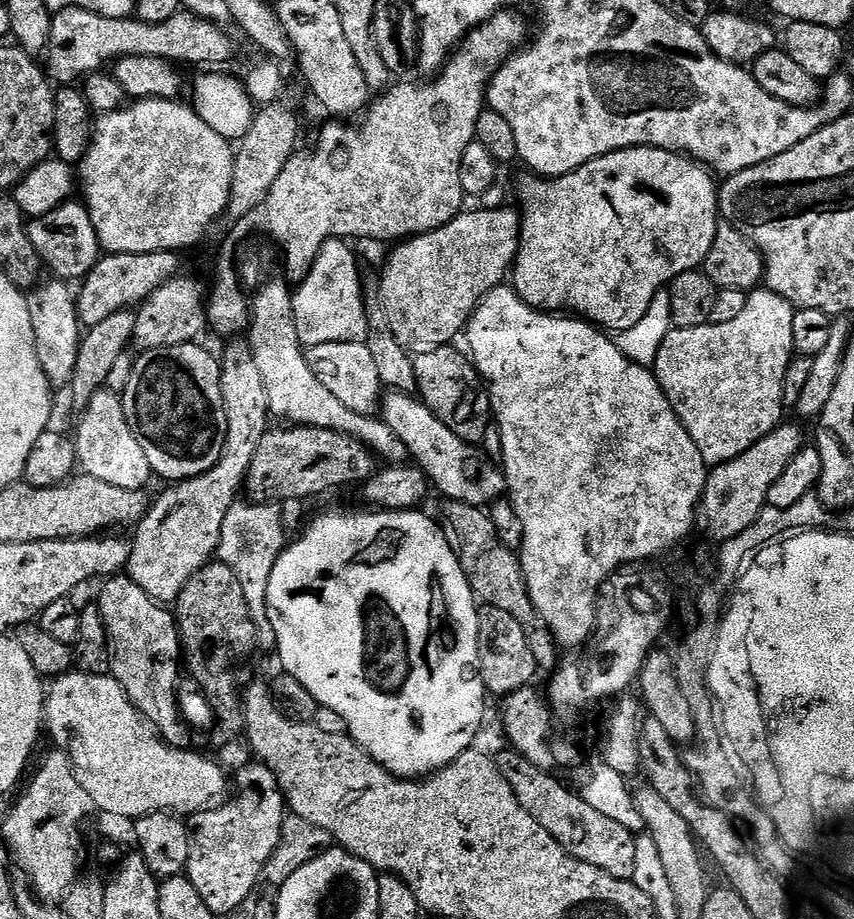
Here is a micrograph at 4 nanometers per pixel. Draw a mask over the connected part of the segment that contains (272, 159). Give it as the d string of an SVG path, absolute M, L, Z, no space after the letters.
M284 102L265 104L257 111L250 130L238 141L238 147L235 149L234 182L227 211L229 217L239 218L250 214L250 210L257 208L262 198L270 194L270 186L274 186L278 174L282 174L286 162L290 162L292 153L297 151L296 139L299 136L300 124Z

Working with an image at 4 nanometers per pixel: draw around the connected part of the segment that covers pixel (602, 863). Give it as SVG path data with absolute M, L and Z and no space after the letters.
M507 751L495 757L498 770L506 782L510 782L518 802L522 802L522 806L538 821L542 830L546 830L546 834L550 834L550 838L554 838L554 842L561 844L574 858L590 866L598 866L598 870L606 870L606 874L619 880L632 881L638 855L634 833L594 810L590 802L580 797L579 791L572 789L571 792L559 780L559 775L534 766L534 762L530 762L530 758L520 752Z

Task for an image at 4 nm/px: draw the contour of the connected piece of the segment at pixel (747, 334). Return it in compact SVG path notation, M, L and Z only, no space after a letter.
M761 286L748 293L748 301L739 318L733 318L731 322L722 322L721 324L709 322L693 328L673 326L666 334L666 342L662 342L662 350L658 350L658 358L654 365L656 381L662 386L670 406L674 406L682 426L688 431L690 438L694 438L694 446L698 446L698 454L702 454L705 464L709 466L725 464L738 458L738 454L746 454L746 450L750 450L750 446L754 446L754 442L762 442L762 438L766 438L766 434L773 432L785 419L782 378L786 378L786 370L794 358L794 314L796 311L797 309L793 308L790 302L786 302L786 298L782 298L782 294L774 294L767 286Z

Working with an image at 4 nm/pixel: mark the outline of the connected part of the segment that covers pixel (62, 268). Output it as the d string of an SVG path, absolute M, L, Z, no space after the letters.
M80 202L60 204L49 213L31 217L28 220L28 233L30 242L34 242L34 250L38 250L44 262L45 269L58 280L83 281L85 276L92 273L102 255L98 230L94 230L94 222L90 222L88 209Z

